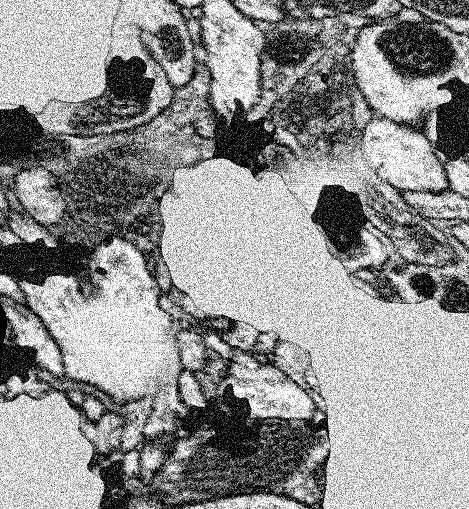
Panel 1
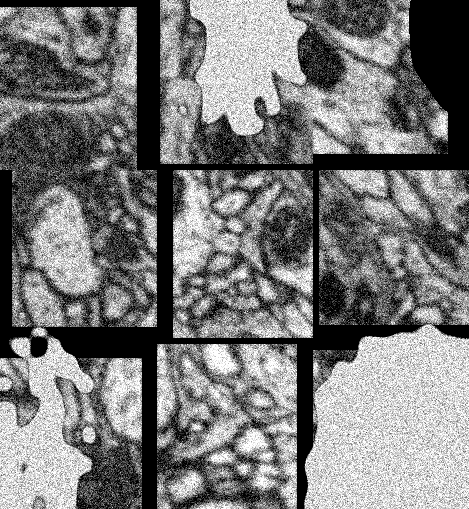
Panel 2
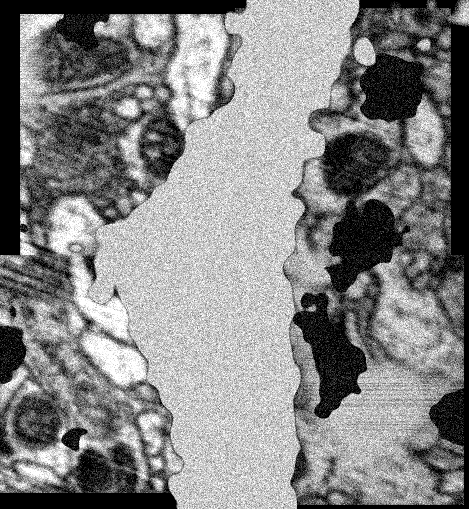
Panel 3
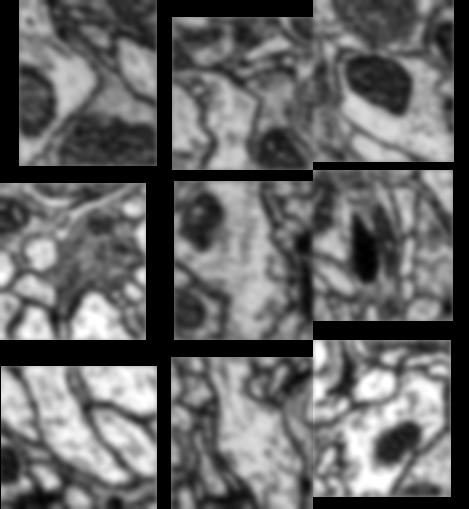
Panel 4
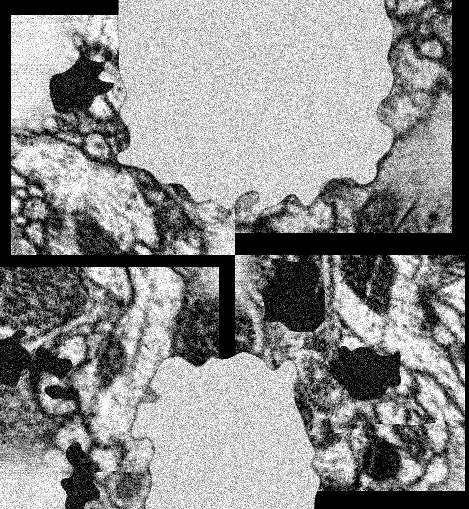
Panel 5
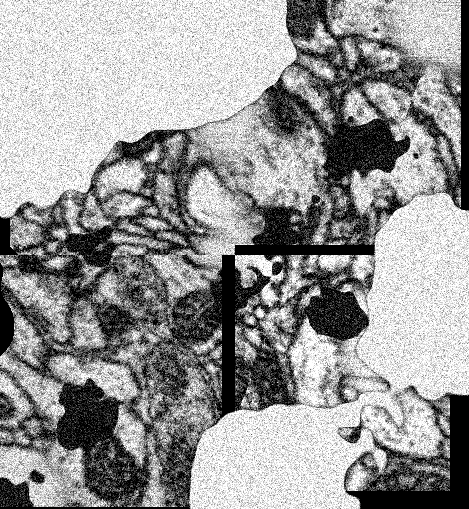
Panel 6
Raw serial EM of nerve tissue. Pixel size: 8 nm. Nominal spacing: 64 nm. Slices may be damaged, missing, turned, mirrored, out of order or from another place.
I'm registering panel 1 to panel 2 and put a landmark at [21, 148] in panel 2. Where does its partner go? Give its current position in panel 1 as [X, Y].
[85, 194]

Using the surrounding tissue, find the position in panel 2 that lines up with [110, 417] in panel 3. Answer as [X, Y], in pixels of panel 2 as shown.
[351, 230]

